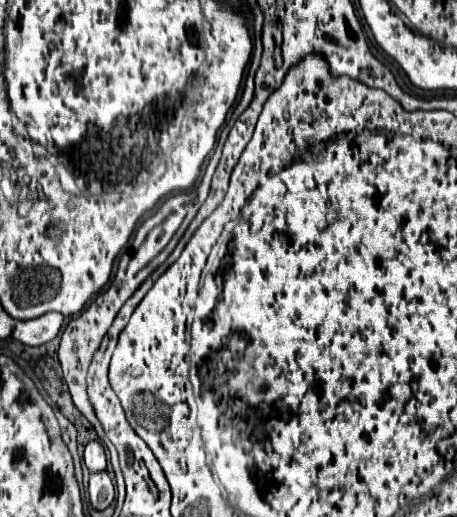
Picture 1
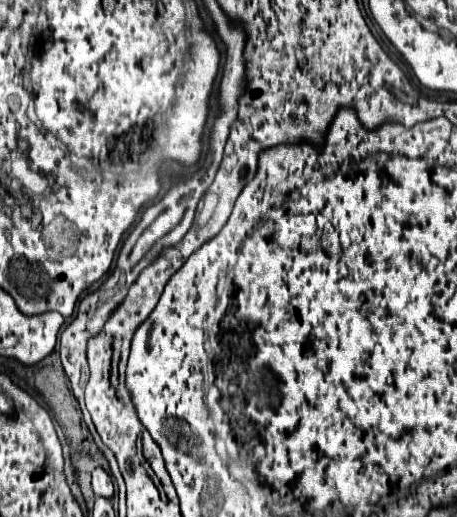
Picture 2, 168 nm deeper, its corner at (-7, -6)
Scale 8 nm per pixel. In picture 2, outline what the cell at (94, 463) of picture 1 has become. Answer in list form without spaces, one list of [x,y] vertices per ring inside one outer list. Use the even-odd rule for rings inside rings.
[[[101,467],[93,471],[93,491],[97,497],[105,497],[105,499],[113,497],[113,481]]]

